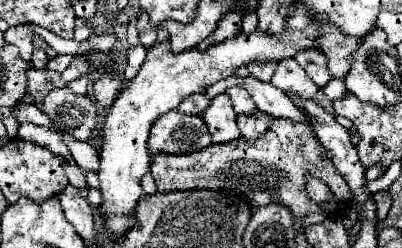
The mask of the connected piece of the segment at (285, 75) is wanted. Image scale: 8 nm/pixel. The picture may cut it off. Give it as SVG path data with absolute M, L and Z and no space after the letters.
M285 58L279 62L271 84L281 88L283 92L295 94L301 100L311 100L319 92L319 88L311 82L311 78L307 78L307 74L303 74L303 68L293 58Z

